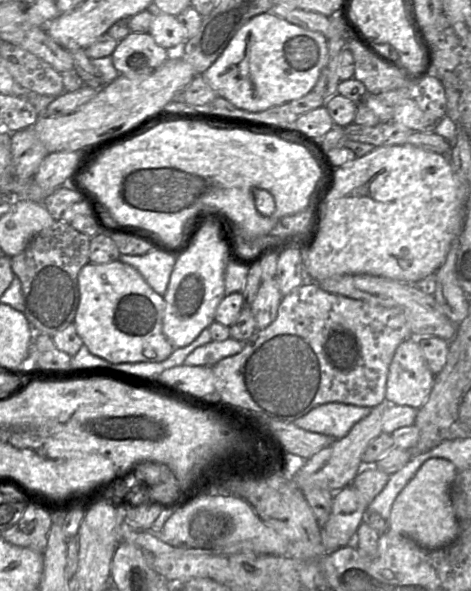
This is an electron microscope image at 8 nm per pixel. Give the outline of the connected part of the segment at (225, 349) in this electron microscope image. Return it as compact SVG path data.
M228 338L225 341L210 341L196 348L184 360L185 366L213 366L220 360L241 352L246 341Z

